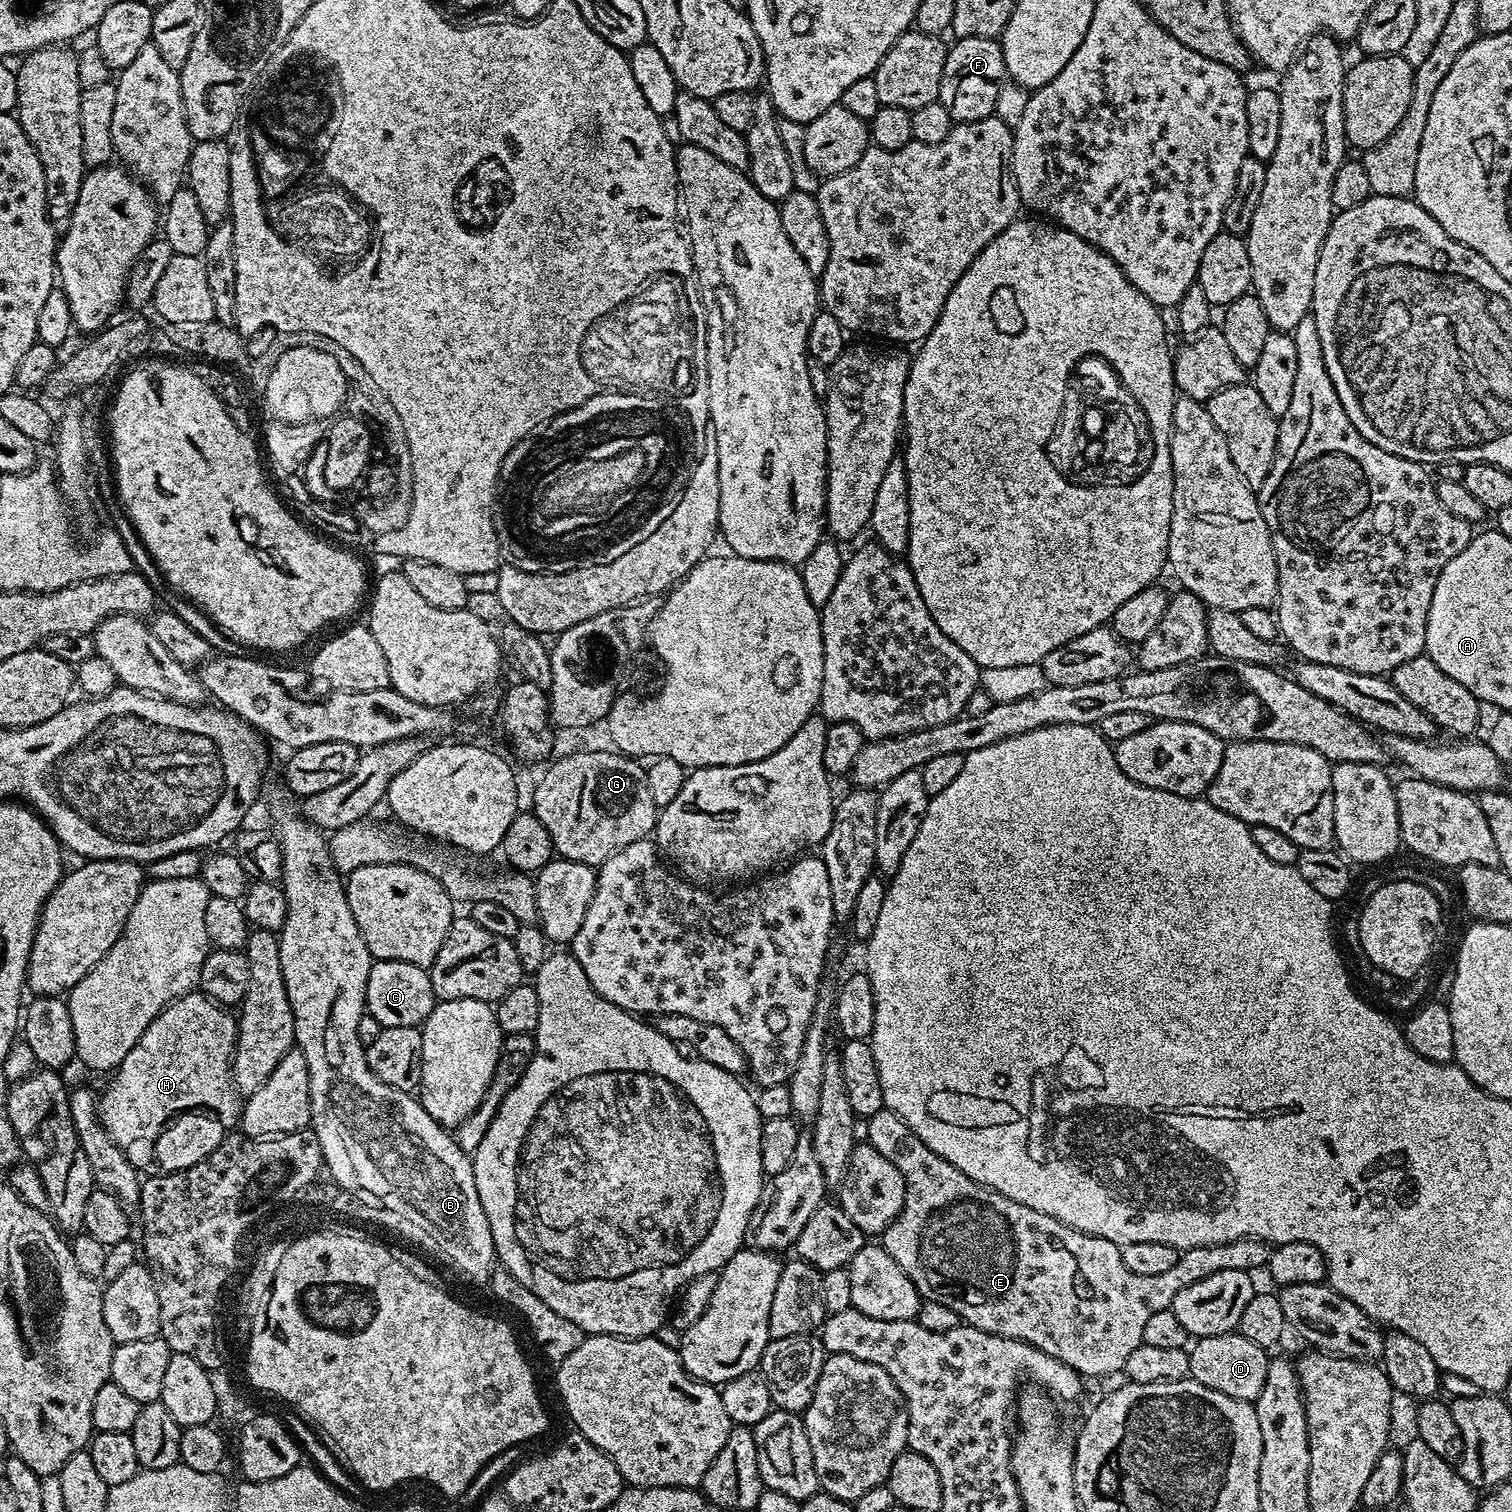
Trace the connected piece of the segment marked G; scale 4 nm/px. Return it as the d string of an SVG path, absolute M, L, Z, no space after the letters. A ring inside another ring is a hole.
M615 750L607 751L572 752L561 760L553 759L532 792L531 811L550 833L557 857L599 866L622 846L655 833L658 807L650 796L645 765Z

